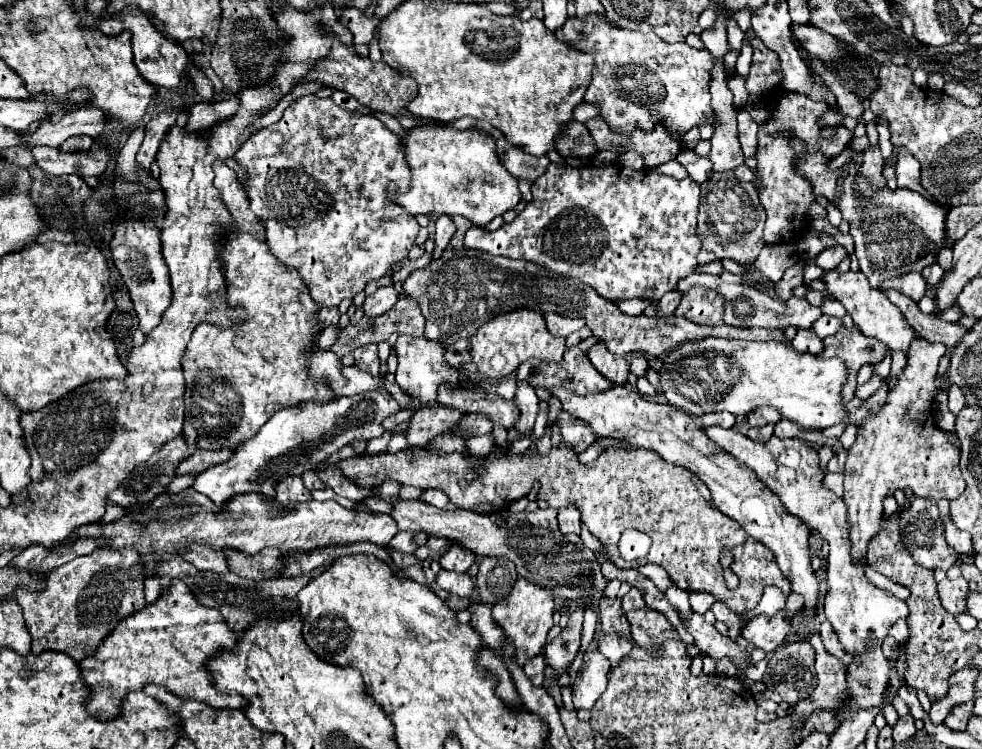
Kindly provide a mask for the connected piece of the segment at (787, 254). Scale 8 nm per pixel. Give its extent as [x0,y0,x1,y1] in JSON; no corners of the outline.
[721,245,797,283]

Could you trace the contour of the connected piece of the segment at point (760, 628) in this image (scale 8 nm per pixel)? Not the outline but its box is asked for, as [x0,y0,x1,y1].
[743,609,791,653]

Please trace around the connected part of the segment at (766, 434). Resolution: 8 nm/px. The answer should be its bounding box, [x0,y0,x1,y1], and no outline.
[747,425,773,441]

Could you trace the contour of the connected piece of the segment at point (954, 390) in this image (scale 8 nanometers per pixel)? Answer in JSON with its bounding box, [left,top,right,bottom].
[949,387,965,415]

